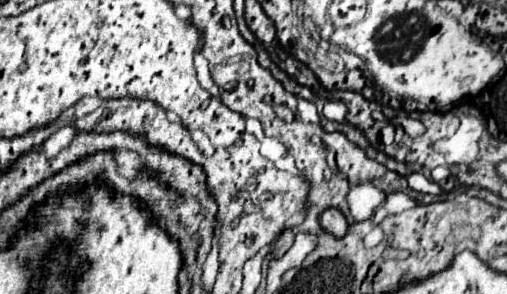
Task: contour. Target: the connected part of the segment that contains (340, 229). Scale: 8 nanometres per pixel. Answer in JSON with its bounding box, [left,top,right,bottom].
[321,209,349,239]

